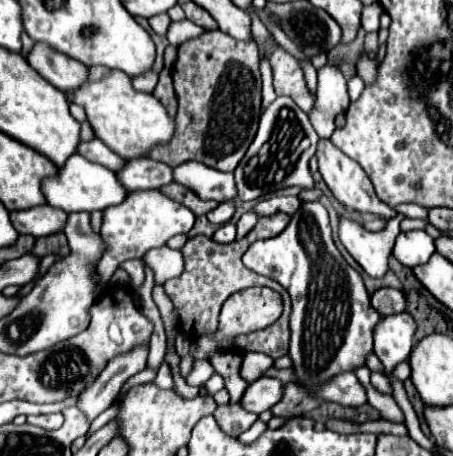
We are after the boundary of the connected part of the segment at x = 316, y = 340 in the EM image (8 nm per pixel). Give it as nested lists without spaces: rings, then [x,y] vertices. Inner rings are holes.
[[[321,202],[301,204],[279,236],[253,242],[243,264],[277,280],[291,296],[289,356],[299,386],[315,396],[315,390],[329,378],[365,366],[367,354],[373,352],[373,326],[381,316],[369,302],[361,274],[343,260],[333,244],[329,216]]]

